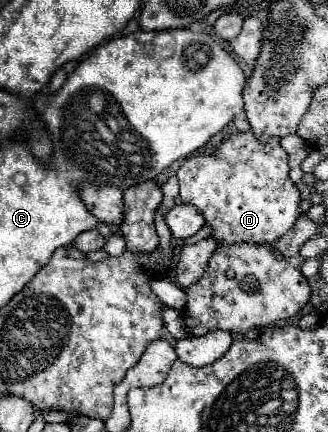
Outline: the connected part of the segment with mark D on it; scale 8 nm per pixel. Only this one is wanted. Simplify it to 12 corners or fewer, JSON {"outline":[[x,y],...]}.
{"outline":[[234,130],[176,172],[220,246],[300,216],[280,138]]}

